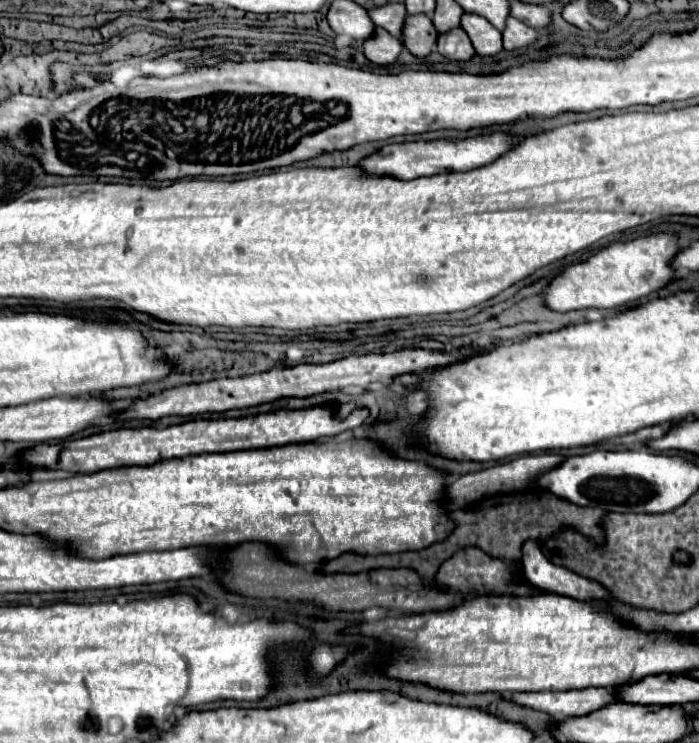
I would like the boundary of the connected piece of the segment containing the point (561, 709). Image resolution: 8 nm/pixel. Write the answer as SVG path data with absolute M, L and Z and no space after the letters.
M572 689L572 691L536 691L536 693L512 693L504 695L506 701L534 711L548 713L554 719L578 717L600 709L606 703L614 703L614 689Z

